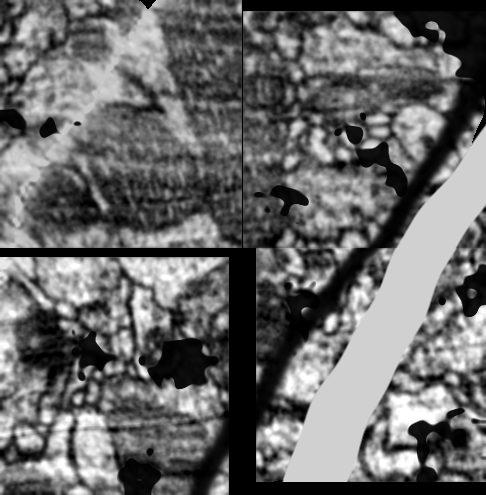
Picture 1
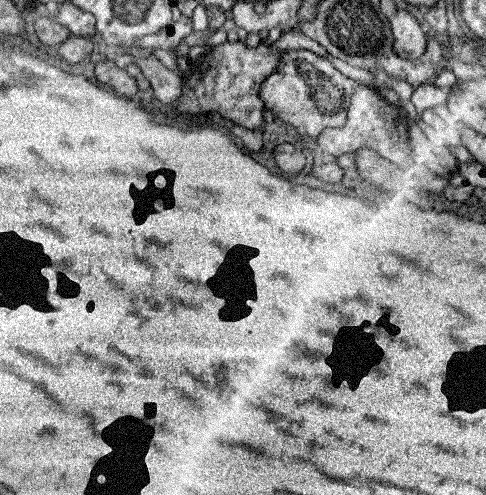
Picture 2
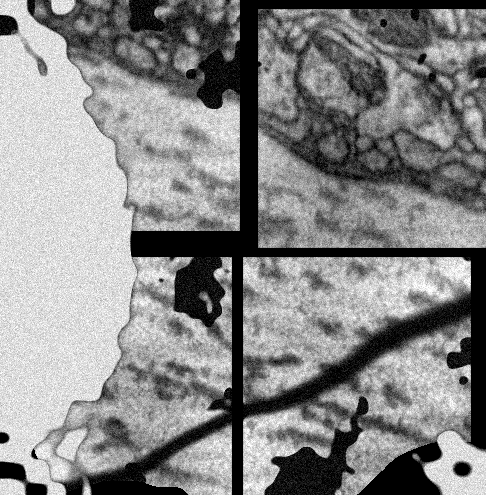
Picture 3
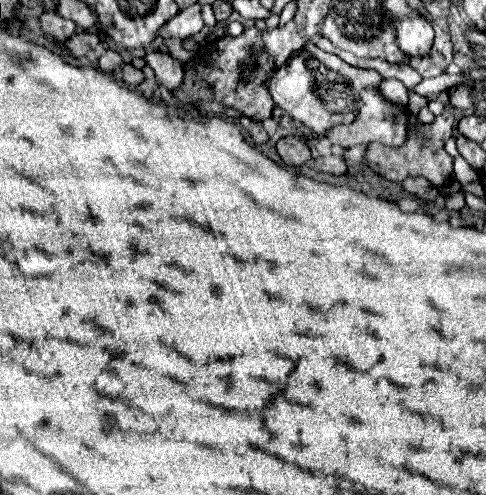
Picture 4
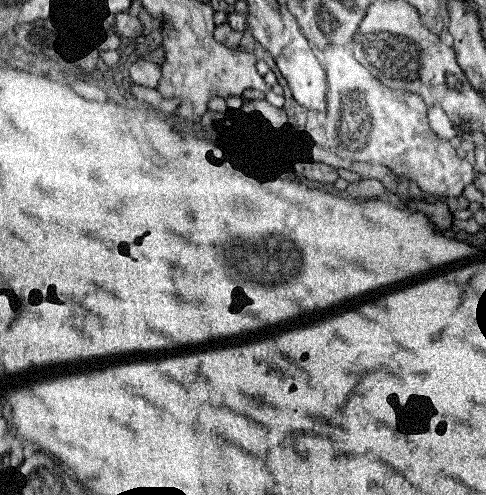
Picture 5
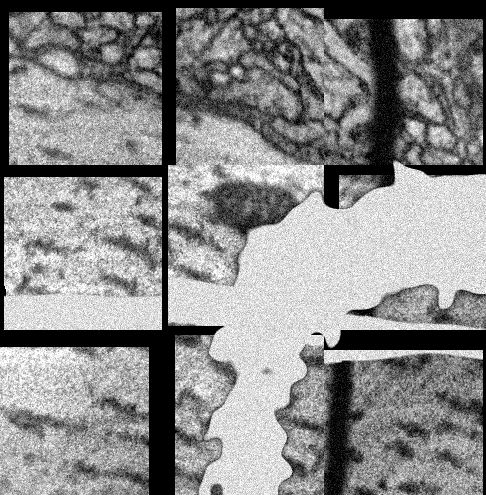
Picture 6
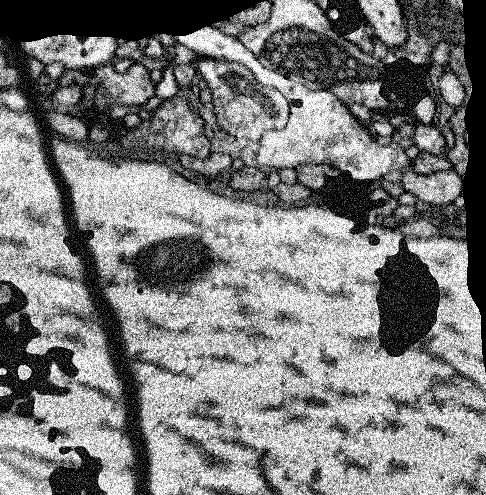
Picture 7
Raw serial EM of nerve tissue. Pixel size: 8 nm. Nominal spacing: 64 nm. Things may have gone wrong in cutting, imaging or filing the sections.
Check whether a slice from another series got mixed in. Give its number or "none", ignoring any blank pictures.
1

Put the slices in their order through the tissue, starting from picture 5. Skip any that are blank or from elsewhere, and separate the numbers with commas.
5, 6, 7, 3, 2, 4

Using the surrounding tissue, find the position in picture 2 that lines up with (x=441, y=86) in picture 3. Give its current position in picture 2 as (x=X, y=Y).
(x=401, y=104)

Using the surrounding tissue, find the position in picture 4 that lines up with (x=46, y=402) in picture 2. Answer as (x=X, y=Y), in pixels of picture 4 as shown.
(x=52, y=395)

